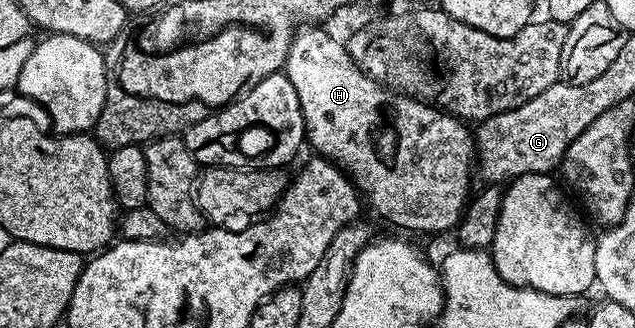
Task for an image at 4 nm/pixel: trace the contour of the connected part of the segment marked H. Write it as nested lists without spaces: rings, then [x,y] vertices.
[[[307,26],[295,30],[291,40],[288,55],[286,57],[286,65],[284,74],[288,77],[288,81],[292,81],[292,85],[296,89],[296,97],[300,97],[300,109],[304,113],[304,125],[306,126],[306,138],[309,146],[314,146],[319,156],[323,159],[330,160],[331,163],[338,164],[350,180],[353,181],[355,187],[358,188],[363,200],[379,215],[382,219],[387,219],[394,227],[403,227],[406,231],[423,231],[424,234],[430,235],[433,231],[450,231],[453,232],[458,224],[462,222],[462,217],[466,209],[466,204],[471,198],[470,191],[470,171],[476,167],[476,139],[462,119],[455,117],[453,114],[447,113],[445,110],[439,109],[432,105],[429,107],[426,101],[421,98],[411,98],[409,95],[397,94],[389,88],[382,86],[372,77],[368,76],[354,63],[352,57],[346,49],[346,44],[340,38],[333,39],[326,31],[321,31],[321,26]]]

